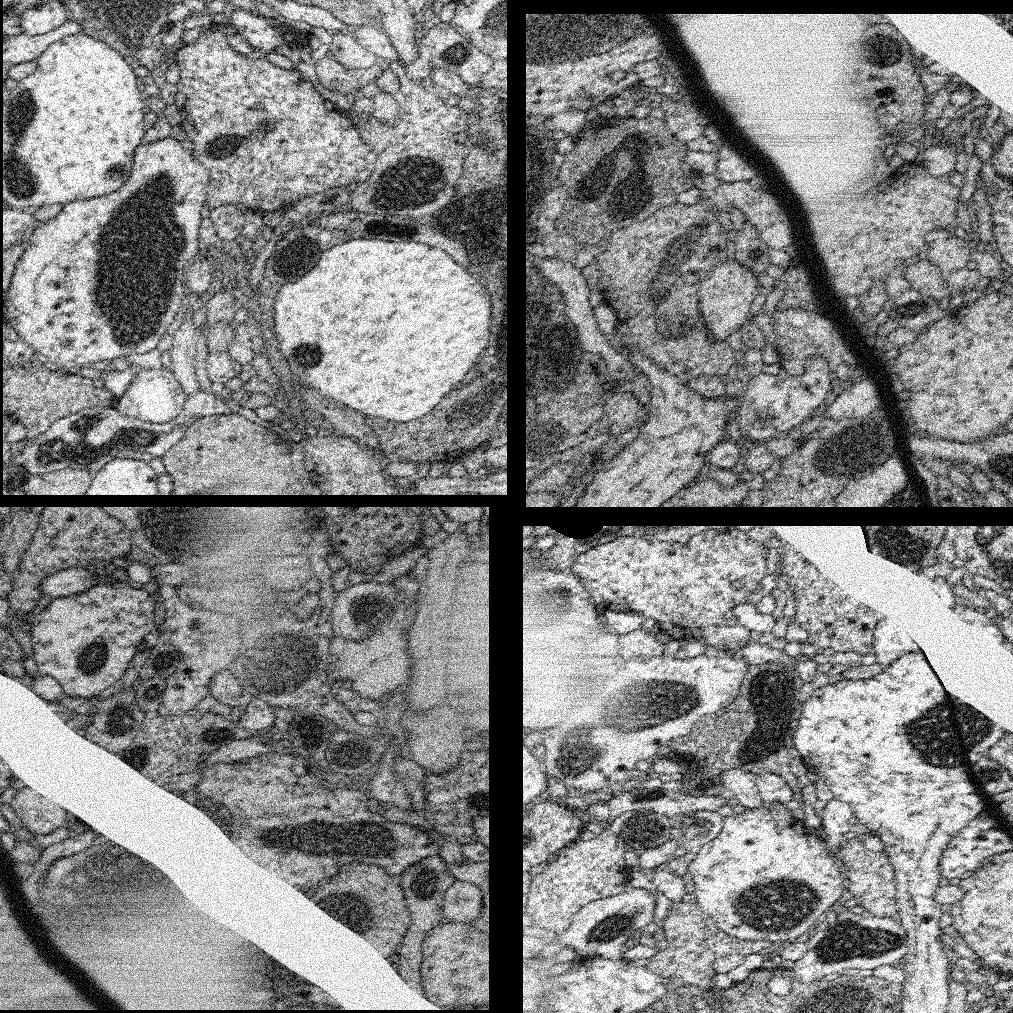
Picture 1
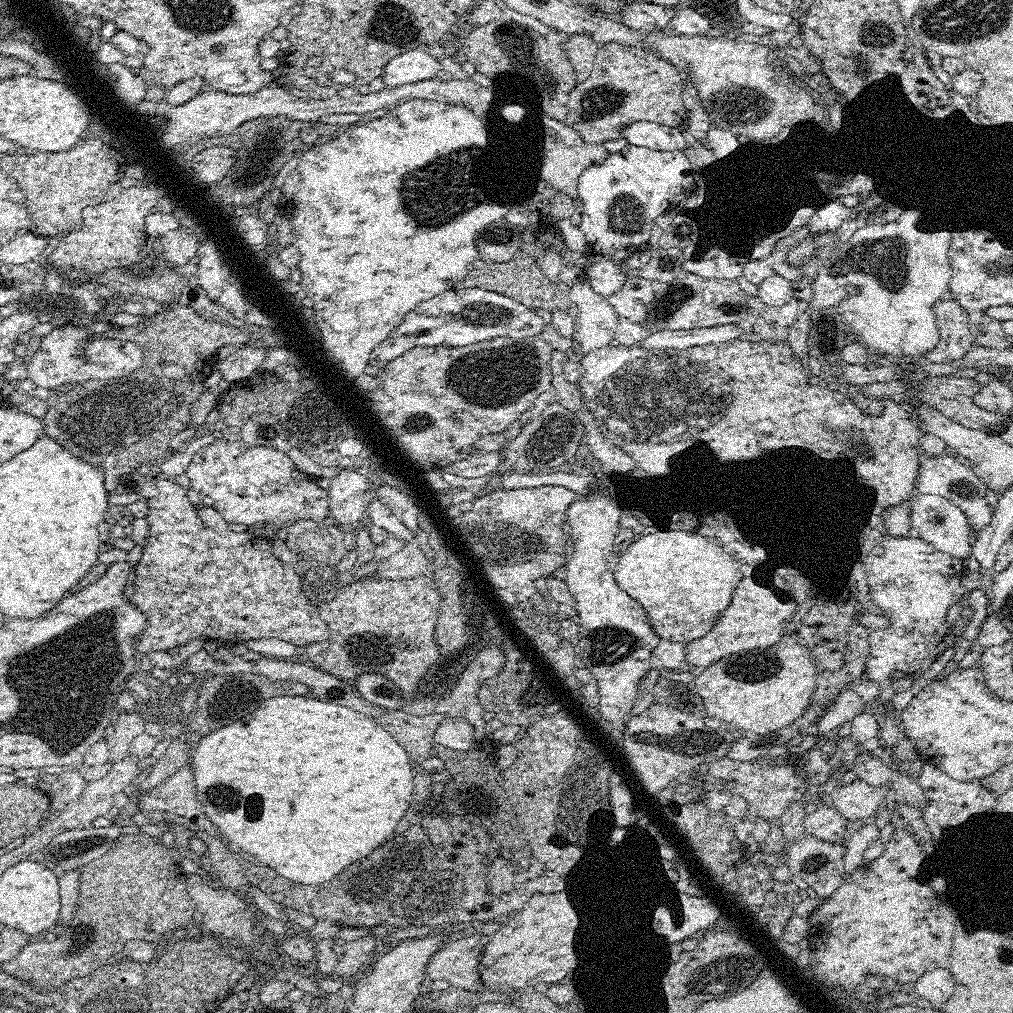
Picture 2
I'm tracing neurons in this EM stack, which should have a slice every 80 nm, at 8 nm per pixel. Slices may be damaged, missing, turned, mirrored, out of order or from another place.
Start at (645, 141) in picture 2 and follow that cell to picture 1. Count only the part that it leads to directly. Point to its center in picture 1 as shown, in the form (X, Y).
(63, 583)

